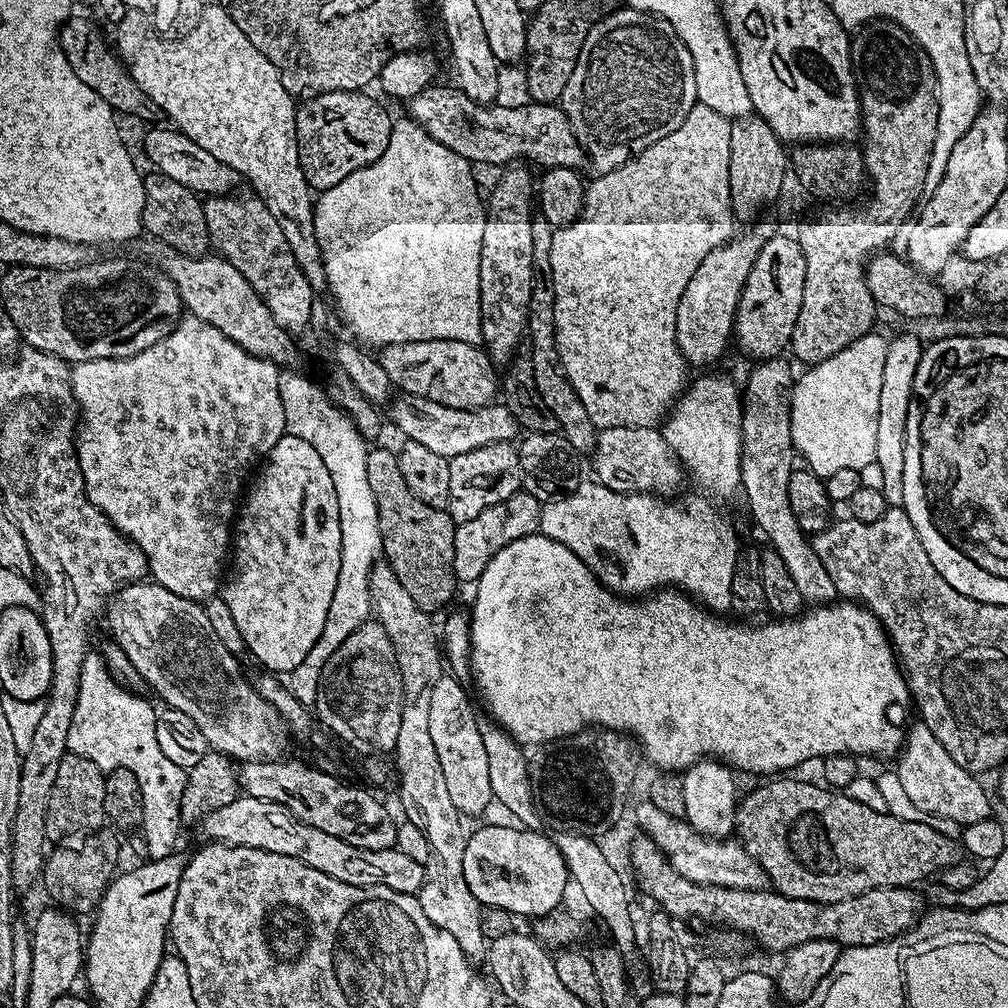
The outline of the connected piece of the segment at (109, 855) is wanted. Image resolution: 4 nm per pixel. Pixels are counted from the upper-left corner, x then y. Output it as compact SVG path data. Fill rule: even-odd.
M104 826L90 832L86 837L86 844L78 848L58 848L45 857L44 868L41 872L41 885L47 894L53 899L55 905L65 908L76 916L80 914L91 915L105 890L117 875L120 860L119 833L111 827Z

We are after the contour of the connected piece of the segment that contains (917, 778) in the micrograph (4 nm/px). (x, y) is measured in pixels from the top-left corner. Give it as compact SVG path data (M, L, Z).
M916 722L906 732L906 739L894 771L901 779L902 787L907 797L914 802L922 812L927 812L939 819L952 819L959 826L970 822L982 822L993 815L992 804L979 784L977 777L966 771L950 754L946 754L946 746L938 742L935 734L924 725Z

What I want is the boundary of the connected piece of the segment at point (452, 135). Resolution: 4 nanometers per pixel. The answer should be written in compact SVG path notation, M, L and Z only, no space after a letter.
M440 82L433 83L432 87L422 90L407 101L407 115L417 124L421 124L426 130L426 134L430 134L430 138L442 142L442 146L450 146L450 150L454 150L454 154L472 161L473 165L500 164L499 166L508 166L519 161L516 160L519 156L525 156L526 159L541 164L541 169L544 170L549 168L579 169L580 163L582 165L585 163L584 148L578 142L578 138L570 126L570 118L566 118L559 103L538 104L531 102L520 108L506 109L505 106L496 103L491 106L475 104L469 96L460 91L459 87L451 87L443 88Z

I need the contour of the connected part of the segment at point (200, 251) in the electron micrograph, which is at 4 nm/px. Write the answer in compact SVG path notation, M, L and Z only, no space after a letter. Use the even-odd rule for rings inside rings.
M155 170L149 173L144 176L143 231L157 236L160 244L170 246L176 252L189 256L205 255L210 245L201 197L186 186L182 186L182 182L174 182L174 178L166 178L166 174Z

